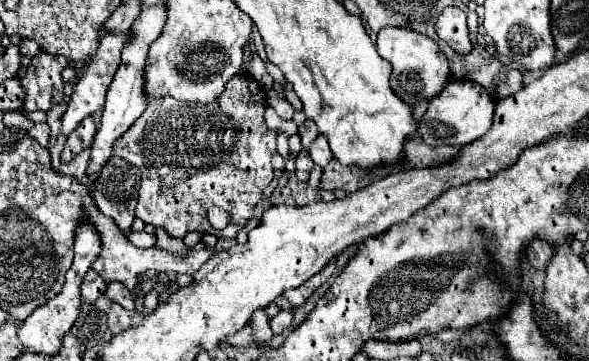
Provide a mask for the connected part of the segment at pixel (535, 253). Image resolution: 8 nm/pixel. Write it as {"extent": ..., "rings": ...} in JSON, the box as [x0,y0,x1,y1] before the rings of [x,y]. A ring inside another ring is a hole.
{"extent":[526,241,554,271],"rings":[[[538,241],[538,243],[534,243],[534,247],[530,247],[530,251],[526,251],[526,255],[528,255],[528,261],[530,261],[530,265],[532,265],[534,269],[544,271],[546,265],[548,265],[548,261],[550,261],[552,255],[554,255],[554,249],[548,247],[548,243]]]}

